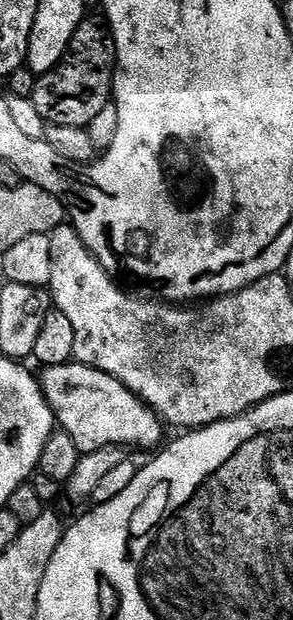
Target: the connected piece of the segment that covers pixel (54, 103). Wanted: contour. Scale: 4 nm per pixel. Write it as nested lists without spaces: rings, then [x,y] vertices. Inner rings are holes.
[[[88,17],[73,32],[73,40],[68,44],[63,53],[63,59],[48,72],[36,77],[35,91],[31,96],[31,102],[36,106],[39,117],[47,124],[61,124],[62,126],[82,126],[86,128],[105,108],[113,98],[113,83],[115,81],[115,37],[111,34],[111,28],[107,25],[107,19]]]

